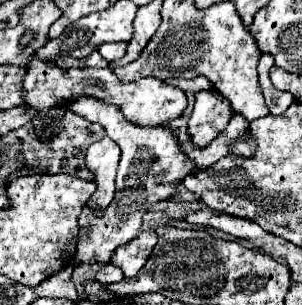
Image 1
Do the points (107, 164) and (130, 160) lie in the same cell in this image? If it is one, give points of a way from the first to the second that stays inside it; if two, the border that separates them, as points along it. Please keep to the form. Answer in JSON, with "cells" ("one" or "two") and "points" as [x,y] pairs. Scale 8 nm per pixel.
{"cells":"two","points":[[86,206],[94,212],[100,213],[106,211],[115,198],[116,174],[121,158],[121,148],[113,139],[107,136]]}

